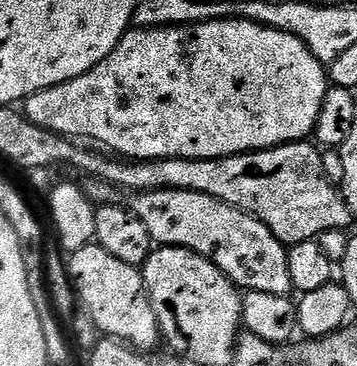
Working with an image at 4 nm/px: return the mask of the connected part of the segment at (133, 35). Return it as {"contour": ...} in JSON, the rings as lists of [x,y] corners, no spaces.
{"contour":[[[217,19],[205,23],[194,23],[193,26],[138,27],[126,31],[125,35],[87,73],[67,81],[63,85],[55,85],[51,89],[43,89],[31,98],[24,100],[23,113],[35,125],[57,135],[72,137],[74,140],[94,139],[102,148],[110,147],[110,152],[124,157],[129,161],[142,159],[229,159],[233,155],[248,155],[255,151],[266,151],[284,143],[300,143],[308,140],[317,130],[319,109],[323,109],[325,94],[331,84],[326,64],[316,59],[311,49],[299,37],[291,33],[281,32],[277,28],[265,27],[263,24],[252,23],[247,19]]]}

